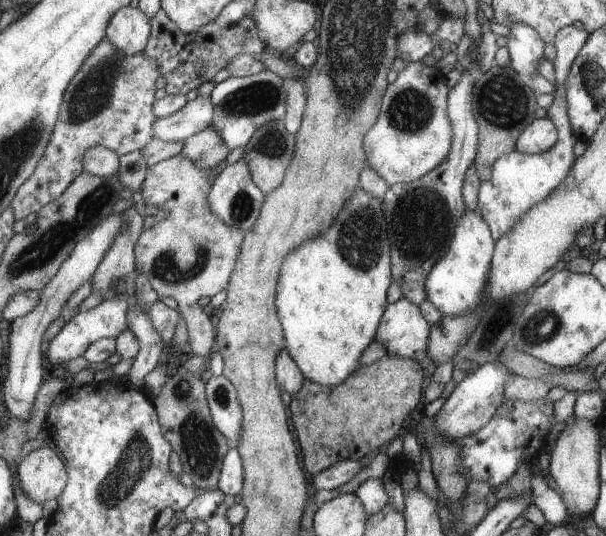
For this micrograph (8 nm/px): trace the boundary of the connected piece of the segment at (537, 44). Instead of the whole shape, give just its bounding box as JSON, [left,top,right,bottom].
[506,24,545,77]

